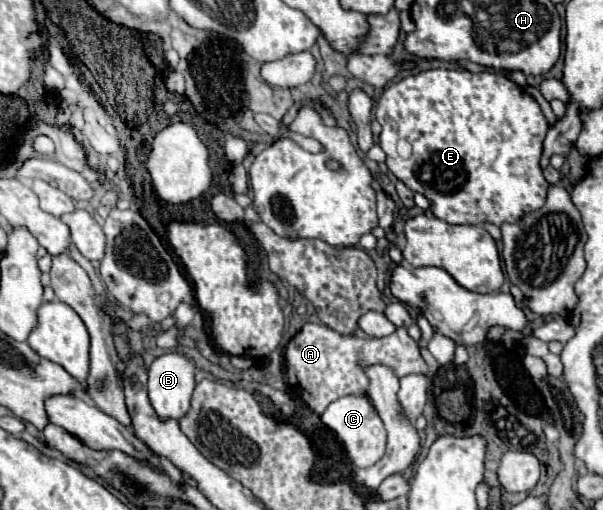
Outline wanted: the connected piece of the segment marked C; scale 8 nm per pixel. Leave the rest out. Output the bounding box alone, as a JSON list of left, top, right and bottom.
[324,394,386,468]

